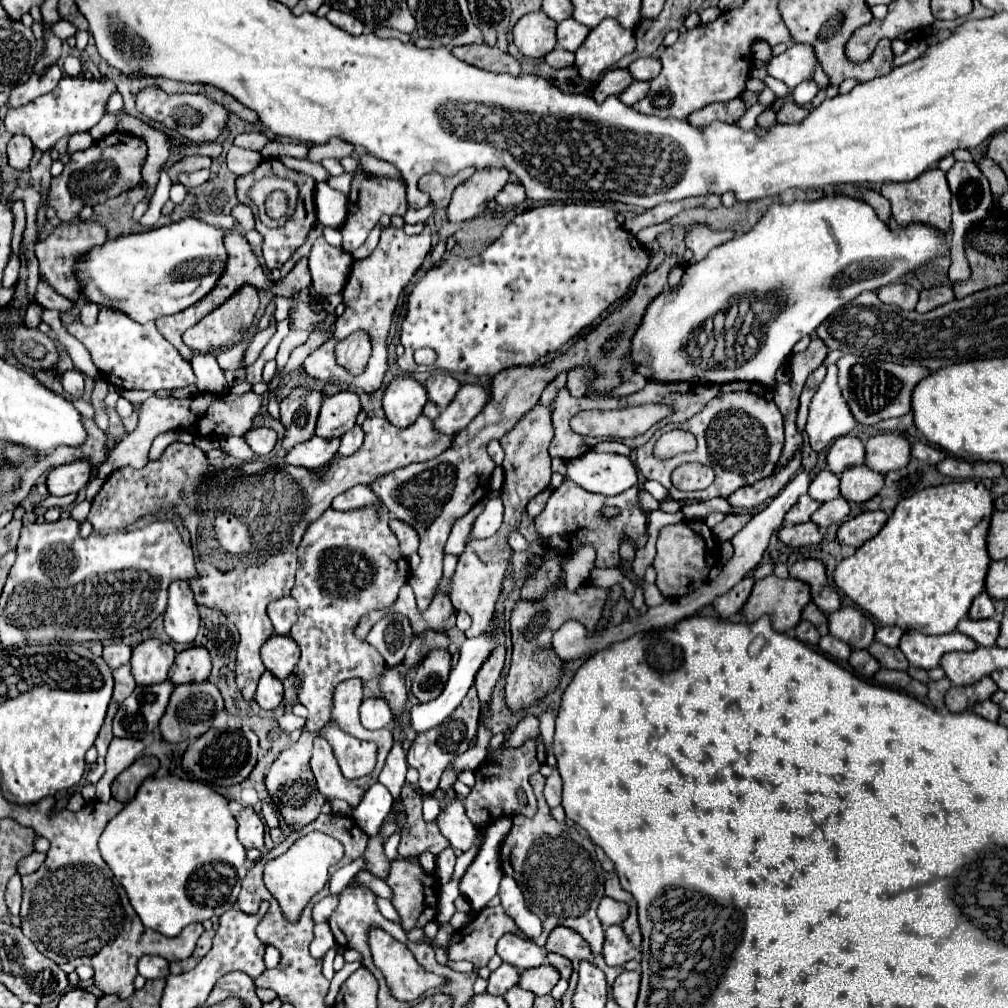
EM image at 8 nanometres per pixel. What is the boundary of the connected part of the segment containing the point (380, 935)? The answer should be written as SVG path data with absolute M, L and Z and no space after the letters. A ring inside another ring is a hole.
M370 928L368 932L368 946L370 946L370 952L372 952L372 958L374 958L374 964L376 968L384 974L386 978L386 984L390 988L390 994L396 998L396 1000L402 1000L402 1002L414 1002L416 998L420 998L424 992L428 992L430 988L438 988L438 986L444 986L446 984L446 978L438 976L438 974L432 974L432 972L426 972L412 956L412 952L398 940L394 940L388 932L382 932L382 928Z

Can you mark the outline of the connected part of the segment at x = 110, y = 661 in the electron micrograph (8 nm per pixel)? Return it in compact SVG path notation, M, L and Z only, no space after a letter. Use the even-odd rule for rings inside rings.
M116 642L116 644L108 644L108 646L104 646L104 654L102 654L102 658L104 658L106 664L114 670L114 668L118 668L118 666L130 662L130 646L120 644L120 642Z

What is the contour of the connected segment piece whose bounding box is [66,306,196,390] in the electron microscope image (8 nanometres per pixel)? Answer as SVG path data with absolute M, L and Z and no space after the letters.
M102 308L94 326L72 322L66 330L76 336L92 354L92 360L104 380L116 388L128 390L160 390L160 388L184 388L196 384L190 362L186 362L178 350L158 332L156 324L138 324L128 320L124 312L116 308Z

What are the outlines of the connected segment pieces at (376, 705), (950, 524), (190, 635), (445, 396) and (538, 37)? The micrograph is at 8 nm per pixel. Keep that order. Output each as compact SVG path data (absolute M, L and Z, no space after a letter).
M368 698L360 706L362 726L368 730L380 730L392 724L392 712L384 698Z
M978 480L950 482L904 498L894 508L884 528L862 544L856 554L844 558L834 570L834 584L862 610L872 614L878 622L898 626L902 630L916 630L922 634L948 634L956 624L968 616L972 600L984 590L984 576L988 572L986 532L992 518L992 496Z
M174 582L170 586L168 608L164 612L164 628L166 634L180 644L192 644L200 626L198 604L194 602L194 594L188 582Z
M432 374L428 380L426 380L426 392L428 392L428 398L442 408L446 408L452 398L456 396L458 388L460 388L460 382L448 374Z
M544 12L526 14L512 30L514 44L528 58L544 58L556 46L556 26Z

